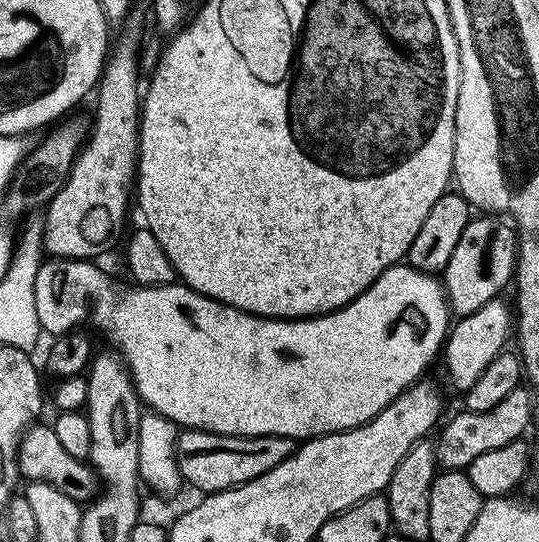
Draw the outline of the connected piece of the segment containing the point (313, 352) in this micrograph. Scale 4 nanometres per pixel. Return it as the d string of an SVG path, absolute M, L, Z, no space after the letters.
M48 260L41 265L37 276L37 283L34 284L34 299L37 305L38 320L40 321L41 331L47 332L49 335L55 336L64 334L67 330L75 330L85 325L84 321L88 317L92 317L92 322L113 342L115 349L118 351L121 358L124 360L124 365L128 367L128 373L132 376L132 383L136 386L136 395L140 397L141 403L149 411L166 416L171 422L175 422L177 427L187 428L190 430L206 430L209 434L229 434L235 438L257 438L258 436L282 436L283 438L291 438L293 440L307 440L310 438L321 438L323 434L340 434L343 430L352 430L356 426L361 426L363 422L368 422L378 412L382 412L382 408L389 406L399 394L403 394L409 386L415 386L417 382L425 377L424 369L431 364L432 361L437 361L438 355L441 353L442 347L447 339L450 329L450 311L448 309L448 298L444 295L444 288L439 277L424 274L421 270L416 270L407 264L397 264L391 266L386 272L382 272L382 276L378 276L378 280L374 280L374 284L370 284L370 288L366 288L366 292L362 292L350 304L346 304L337 310L331 310L329 314L318 314L314 318L263 318L257 314L247 314L244 310L239 310L233 306L222 304L213 298L202 296L196 290L191 290L189 286L183 284L173 284L170 286L137 286L135 284L127 284L123 286L120 282L115 282L110 275L104 270L99 270L96 267L97 263L92 260Z

